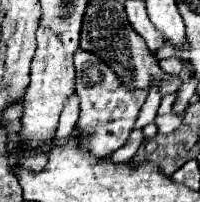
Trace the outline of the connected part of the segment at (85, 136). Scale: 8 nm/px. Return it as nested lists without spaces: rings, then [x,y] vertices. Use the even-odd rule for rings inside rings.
[[[81,48],[75,52],[75,74],[77,96],[81,102],[79,120],[75,124],[79,146],[95,158],[105,158],[127,142],[129,132],[133,130],[133,124],[137,120],[137,114],[147,98],[147,92],[129,92],[127,86],[119,82],[119,78],[107,64],[103,64],[95,54]]]

